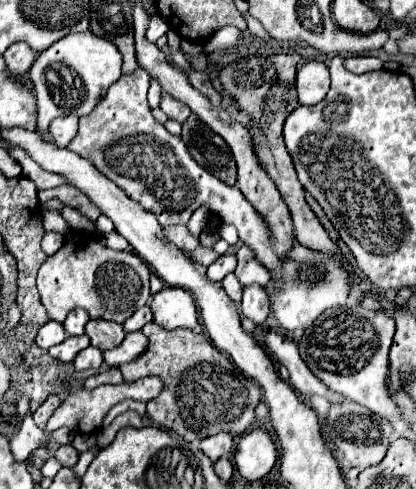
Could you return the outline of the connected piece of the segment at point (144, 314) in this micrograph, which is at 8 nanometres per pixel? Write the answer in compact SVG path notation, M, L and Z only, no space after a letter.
M143 306L143 308L139 308L125 324L123 324L123 328L125 328L125 332L135 332L135 330L141 330L147 322L151 322L153 320L153 312L151 312L151 308L149 306Z

